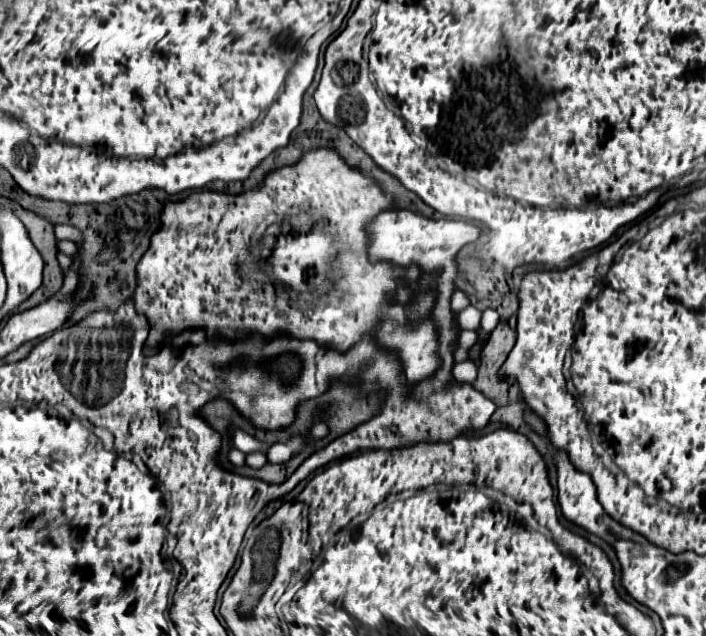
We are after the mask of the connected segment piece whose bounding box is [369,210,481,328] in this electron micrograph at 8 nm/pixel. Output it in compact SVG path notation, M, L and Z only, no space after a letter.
M393 210L393 212L381 212L373 224L369 226L369 256L373 262L377 260L389 260L397 266L409 266L409 264L417 264L425 274L431 274L435 270L441 272L441 276L437 278L437 288L439 290L439 298L435 310L441 314L445 328L457 326L457 314L451 308L451 296L457 290L455 288L455 278L459 274L457 268L457 252L469 244L475 242L481 236L481 230L465 220L449 220L449 218L441 218L441 220L433 220L433 218L425 218L421 214L415 214L411 210Z

